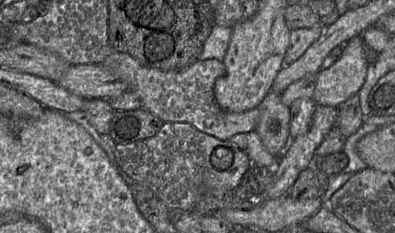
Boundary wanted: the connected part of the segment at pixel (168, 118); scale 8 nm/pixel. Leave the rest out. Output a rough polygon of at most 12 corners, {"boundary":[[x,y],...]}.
{"boundary":[[113,52],[102,63],[142,107],[220,140],[255,130],[256,108],[228,112],[214,97],[217,59],[182,71]]}

